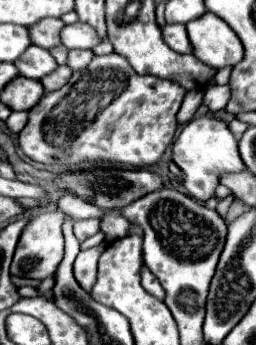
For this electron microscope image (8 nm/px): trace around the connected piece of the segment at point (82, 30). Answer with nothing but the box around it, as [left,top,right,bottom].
[62,22,102,48]

